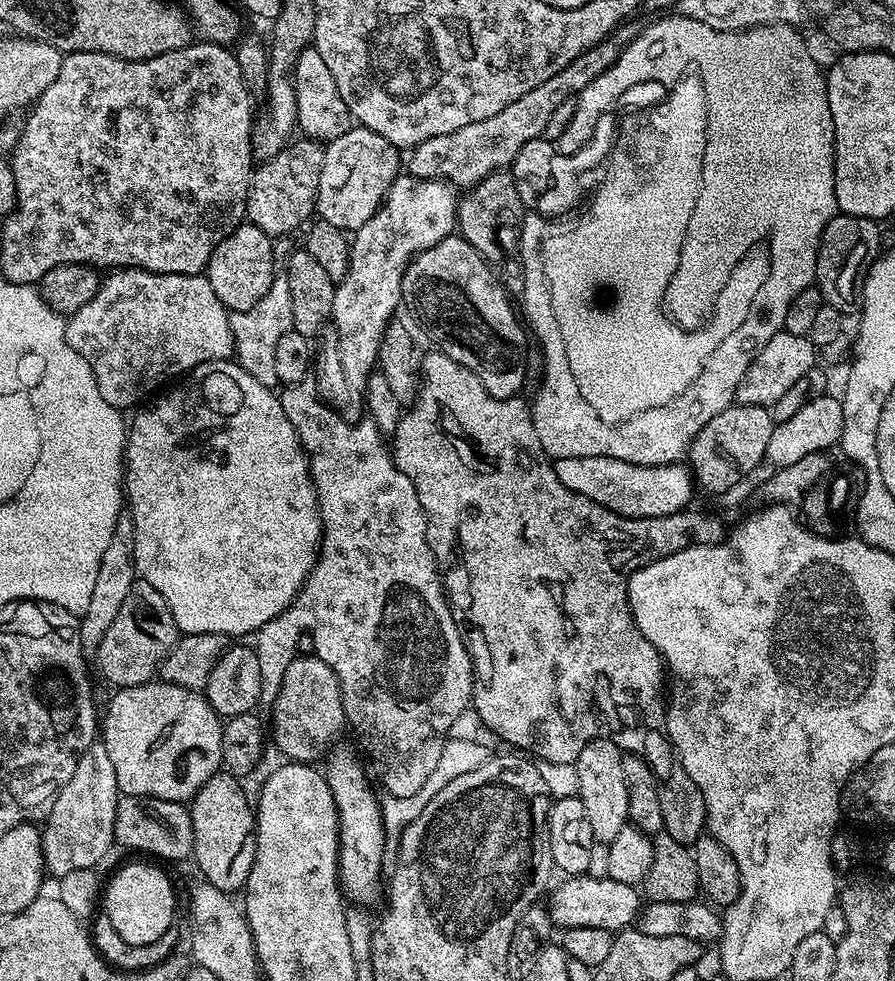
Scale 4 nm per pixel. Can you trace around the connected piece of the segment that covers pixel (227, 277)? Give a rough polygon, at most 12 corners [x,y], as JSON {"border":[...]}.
{"border":[[241,223],[208,259],[229,313],[250,310],[278,267],[273,237]]}

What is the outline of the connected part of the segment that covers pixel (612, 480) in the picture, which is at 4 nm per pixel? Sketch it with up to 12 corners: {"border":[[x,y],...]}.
{"border":[[562,458],[558,482],[620,516],[691,505],[683,463]]}

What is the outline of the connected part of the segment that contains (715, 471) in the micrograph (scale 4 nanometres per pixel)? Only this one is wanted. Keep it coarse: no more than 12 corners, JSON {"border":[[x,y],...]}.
{"border":[[733,403],[695,429],[691,471],[727,489],[738,471],[765,463],[768,408]]}

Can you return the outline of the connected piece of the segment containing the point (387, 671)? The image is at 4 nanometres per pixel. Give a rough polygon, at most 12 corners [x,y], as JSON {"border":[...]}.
{"border":[[315,379],[280,405],[322,539],[304,587],[387,795],[418,794],[472,660],[416,487]]}

